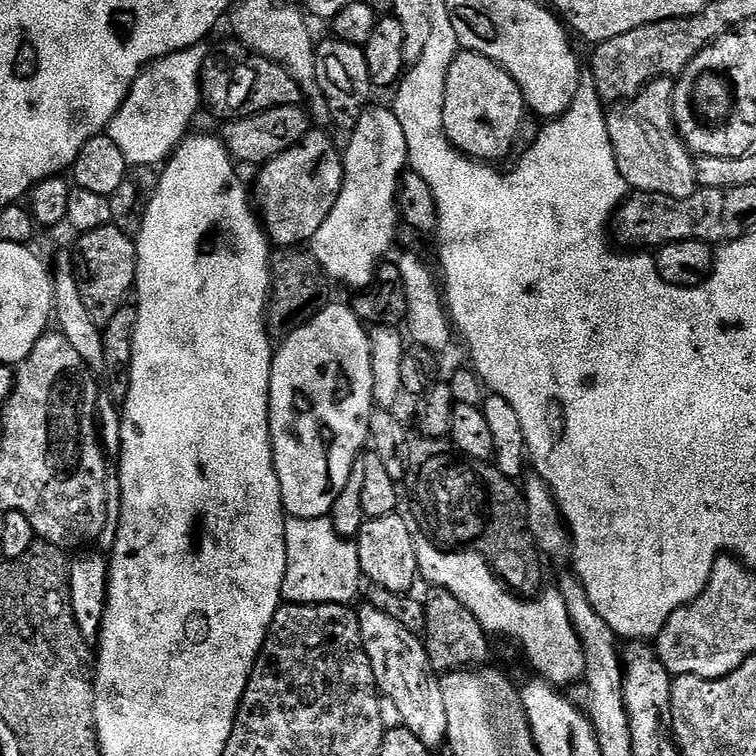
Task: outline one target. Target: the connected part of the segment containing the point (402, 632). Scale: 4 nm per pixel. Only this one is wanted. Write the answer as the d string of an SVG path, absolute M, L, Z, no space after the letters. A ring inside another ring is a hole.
M361 607L359 614L364 653L370 658L380 695L395 703L402 714L403 727L410 729L418 742L425 744L429 750L436 750L448 738L446 702L442 702L441 677L430 666L423 639L377 608Z

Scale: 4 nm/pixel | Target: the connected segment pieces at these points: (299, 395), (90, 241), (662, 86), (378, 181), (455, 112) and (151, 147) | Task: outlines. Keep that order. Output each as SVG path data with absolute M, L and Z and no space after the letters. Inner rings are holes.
M330 302L304 328L294 330L275 349L268 395L268 425L272 435L272 457L282 490L282 502L289 517L327 517L342 493L351 467L369 443L368 423L374 410L369 329L352 313L347 303Z
M111 223L98 230L90 230L79 237L74 251L74 267L78 290L82 294L82 303L86 310L90 310L90 318L103 330L118 314L118 310L125 307L127 298L133 291L136 282L136 242L133 237L118 230Z
M671 79L652 80L632 100L623 101L609 107L606 112L610 142L614 146L614 158L622 178L629 189L638 192L666 194L675 200L694 194L698 187L696 182L696 160L689 152L687 144L676 131L676 119L672 116L672 94L674 84Z
M391 107L365 108L362 118L350 129L348 149L343 149L344 185L338 194L338 202L334 210L330 210L330 218L322 222L318 234L310 241L312 256L322 266L329 281L345 284L348 288L364 290L371 285L374 273L381 267L384 255L392 248L396 240L396 224L398 225L398 197L400 194L400 178L409 167L406 134L402 134L402 122L398 122L395 111Z
M464 50L456 55L444 83L444 132L459 152L481 162L496 162L492 160L511 157L515 134L525 117L524 92L518 82L514 82L514 78L502 70L502 66L477 52Z
M207 43L195 44L184 52L175 52L170 56L164 56L161 60L149 64L141 72L126 102L118 110L118 114L111 120L106 129L106 135L122 150L122 154L128 159L132 166L160 166L171 157L172 153L183 140L189 135L188 127L196 116L196 111L201 111L202 101L200 99L200 75L202 66L206 62L210 48Z

